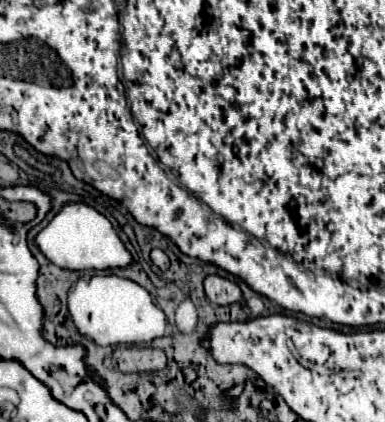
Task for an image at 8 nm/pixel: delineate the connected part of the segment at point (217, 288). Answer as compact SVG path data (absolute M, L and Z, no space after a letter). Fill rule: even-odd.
M207 276L205 278L205 294L209 298L211 304L233 304L233 302L241 302L241 290L233 280L221 278L221 276Z

